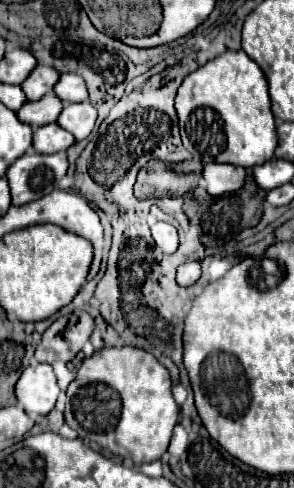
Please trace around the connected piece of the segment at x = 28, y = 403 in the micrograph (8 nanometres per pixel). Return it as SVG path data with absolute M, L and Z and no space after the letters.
M37 364L35 368L29 366L17 380L15 388L17 402L25 408L29 414L49 414L55 406L55 400L59 396L57 378L53 374L53 368L49 364Z

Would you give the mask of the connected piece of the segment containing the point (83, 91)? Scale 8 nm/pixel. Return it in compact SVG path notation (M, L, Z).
M61 74L57 84L53 86L53 92L63 102L81 102L87 100L87 86L81 76L77 74Z

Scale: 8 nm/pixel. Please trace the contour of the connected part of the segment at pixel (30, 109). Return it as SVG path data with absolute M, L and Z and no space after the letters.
M45 94L41 100L27 102L25 106L21 106L15 114L21 122L37 128L43 124L57 122L57 116L61 114L61 110L63 110L63 102L57 100L57 96L53 96L53 94Z

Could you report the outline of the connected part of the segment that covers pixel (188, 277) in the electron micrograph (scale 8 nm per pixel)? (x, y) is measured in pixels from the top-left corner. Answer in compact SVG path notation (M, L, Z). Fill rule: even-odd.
M185 262L177 268L177 284L179 286L191 286L199 280L201 266L197 262Z

